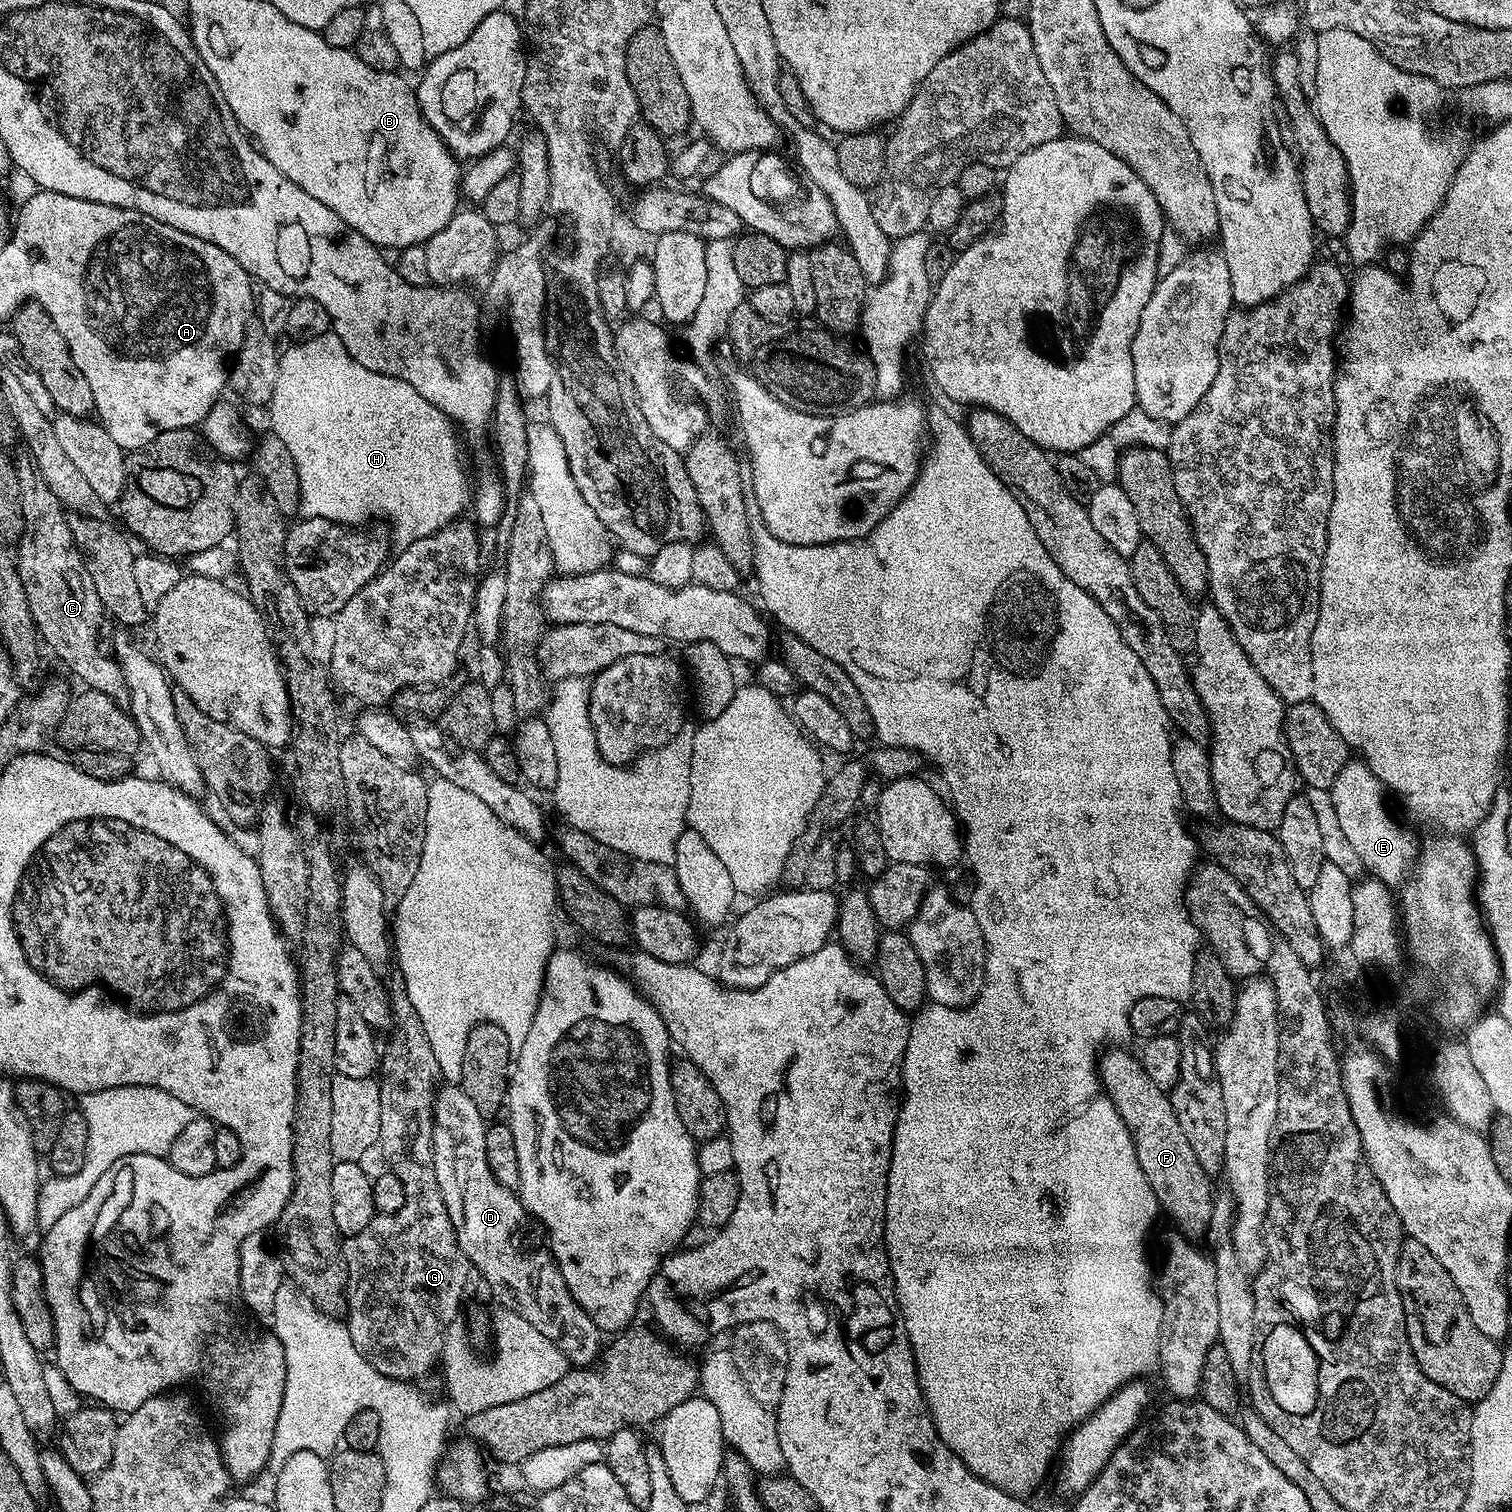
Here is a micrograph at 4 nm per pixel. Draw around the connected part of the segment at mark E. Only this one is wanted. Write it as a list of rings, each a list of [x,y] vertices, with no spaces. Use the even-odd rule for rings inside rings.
[[[1352,758],[1342,766],[1338,778],[1330,789],[1335,813],[1343,834],[1350,841],[1355,853],[1359,855],[1365,873],[1369,877],[1381,880],[1389,888],[1396,890],[1408,879],[1417,859],[1418,843],[1411,827],[1403,828],[1392,817],[1388,804],[1384,801],[1386,789],[1384,783],[1370,770],[1363,759]]]

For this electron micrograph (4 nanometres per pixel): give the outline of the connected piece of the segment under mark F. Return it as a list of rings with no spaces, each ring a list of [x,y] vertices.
[[[1120,1046],[1105,1051],[1098,1060],[1102,1091],[1132,1134],[1132,1145],[1142,1166],[1142,1174],[1150,1182],[1161,1209],[1177,1224],[1179,1231],[1189,1238],[1200,1238],[1208,1231],[1212,1213],[1213,1177],[1202,1170],[1194,1146],[1186,1139],[1182,1125],[1172,1109],[1169,1093],[1160,1089],[1144,1073],[1141,1061]]]

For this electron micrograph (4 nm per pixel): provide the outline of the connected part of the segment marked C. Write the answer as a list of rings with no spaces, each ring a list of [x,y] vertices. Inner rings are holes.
[[[26,450],[20,451],[21,453],[16,454],[13,457],[13,462],[16,470],[16,476],[18,476],[18,485],[20,494],[18,495],[18,502],[22,512],[22,518],[25,520],[23,534],[16,544],[16,569],[19,572],[19,577],[22,580],[23,590],[26,592],[27,605],[30,606],[31,616],[35,620],[36,631],[39,634],[41,641],[58,656],[59,660],[82,682],[89,691],[98,693],[105,693],[112,701],[114,701],[120,707],[127,707],[129,702],[129,687],[126,686],[126,678],[122,672],[122,668],[117,663],[113,655],[107,654],[106,656],[98,642],[100,636],[100,626],[106,621],[106,613],[102,606],[101,599],[98,597],[98,590],[94,587],[94,582],[91,581],[90,572],[86,568],[84,559],[81,556],[81,552],[77,548],[77,543],[74,542],[73,532],[70,530],[69,517],[67,516],[64,506],[58,502],[58,498],[55,497],[54,492],[50,490],[50,486],[46,484],[46,480],[42,477],[42,472],[38,469],[37,463],[34,462],[33,456],[30,455]]]

